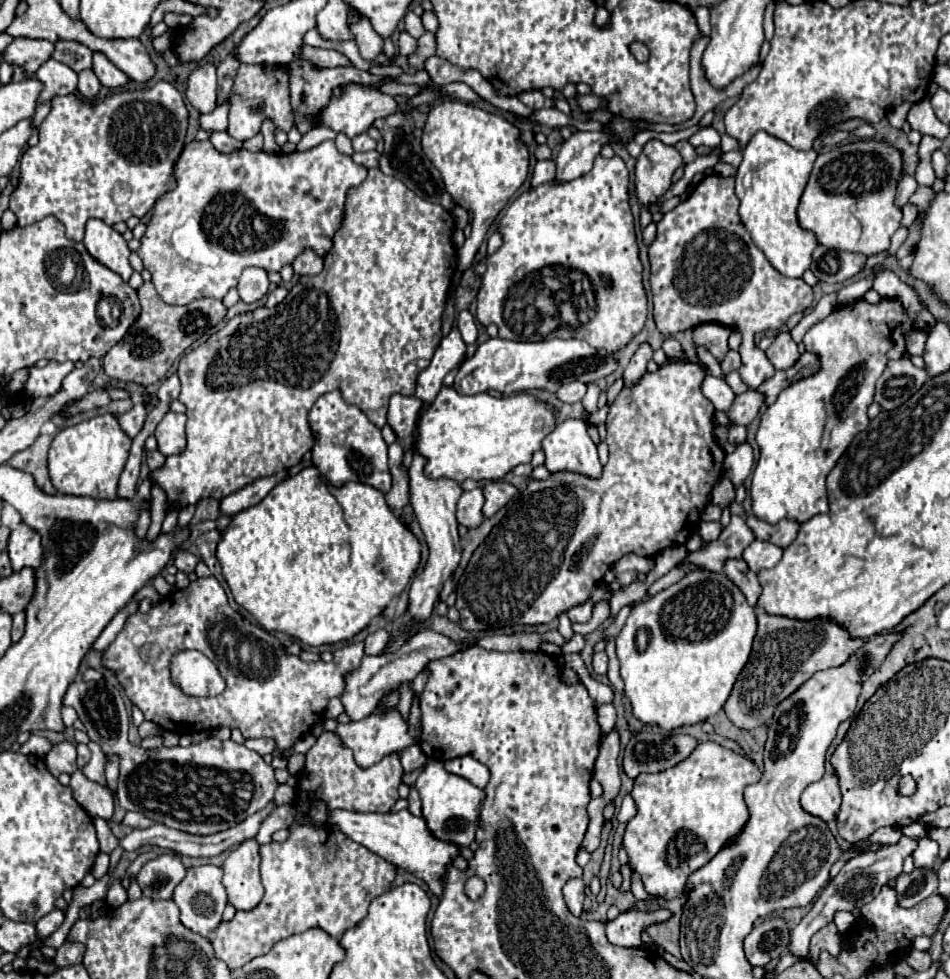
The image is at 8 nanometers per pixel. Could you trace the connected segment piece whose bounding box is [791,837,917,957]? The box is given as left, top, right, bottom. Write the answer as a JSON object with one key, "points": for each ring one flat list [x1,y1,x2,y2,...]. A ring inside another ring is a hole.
{"points":[[901,837,901,841,897,845,889,845,885,849,879,851,871,851,865,855,859,855,851,861,845,863,845,867,839,871,839,875,835,879,831,879,827,883,827,887,819,893,819,897,815,899,811,911,801,919,801,923,791,931,791,953,807,957,809,951,809,939,827,923,833,921,837,911,855,911,861,909,863,905,867,905,867,901,873,901,881,887,887,885,891,879,895,879,897,875,901,875,903,869,903,859,907,855,911,855,911,851,917,847,917,841,909,839,909,837]]}

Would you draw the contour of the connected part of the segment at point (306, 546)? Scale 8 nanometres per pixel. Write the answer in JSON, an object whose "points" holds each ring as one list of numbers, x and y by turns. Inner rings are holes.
{"points":[[305,467,303,471,299,471,293,477,287,477,285,481,281,481,279,485,275,485,269,495,249,507,239,511,237,515,231,517,231,523,227,527,227,531,223,533,219,545,217,545,217,559,223,567,223,577,235,597,235,601,245,607,267,631,281,631,287,633,291,637,301,639,307,645,331,645,331,643,339,643,339,641,349,641,353,639,353,635,357,635,361,629,365,629,373,617,377,617,409,583,409,579,413,577,413,573,419,567,421,561,421,545,417,541,417,537,395,517,395,513,389,509,383,493,371,485,365,483,347,483,345,487,333,487,321,473,317,467]]}

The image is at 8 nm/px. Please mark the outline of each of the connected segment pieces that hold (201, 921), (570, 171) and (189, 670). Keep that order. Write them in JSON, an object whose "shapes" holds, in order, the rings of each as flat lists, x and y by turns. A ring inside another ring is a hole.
{"shapes":[[[213,865,191,867,187,869,187,877,175,887,175,893,173,893,173,901,181,911,181,923,203,937,213,935,213,931,221,923,221,915,227,905,227,893,221,883,221,875,223,875,221,867,213,867]],[[577,131,567,141,563,141,559,155,555,159,557,175,555,181,573,181,583,173,589,173,593,167,593,159,599,155,601,147,615,137,607,133,593,131]],[[183,651,173,657,171,663,175,683,187,693,197,697,219,695,225,689,225,681,217,667,197,651]]]}

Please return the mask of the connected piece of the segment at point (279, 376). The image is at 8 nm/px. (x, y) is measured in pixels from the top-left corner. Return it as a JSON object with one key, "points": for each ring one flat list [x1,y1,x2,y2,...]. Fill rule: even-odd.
{"points":[[379,167,369,169,367,179,361,185,357,185,355,189,347,191,341,227,333,235,333,245,325,257,323,271,315,277,301,277,293,285,293,289,285,297,285,301,281,301,277,307,273,307,273,309,259,307,251,313,243,313,243,315,233,317,223,329,219,329,215,335,211,335,203,345,195,347,193,351,189,351,187,355,181,357,179,367,177,367,177,375,181,381,179,401,187,407,187,449,181,455,167,457,167,461,161,469,151,471,151,481,155,481,157,485,161,485,165,489,169,503,179,501,183,507,189,503,197,503,203,497,221,499,221,497,227,497,227,495,239,491,241,487,245,487,247,483,251,483,259,477,269,477,285,467,297,465,301,461,301,457,307,451,311,451,311,445,315,443,311,427,307,425,307,413,313,407,313,403,317,401,317,397,321,397,327,391,339,389,343,399,349,405,359,407,369,417,371,423,375,423,377,427,383,427,387,423,389,397,395,393,401,393,401,395,415,393,417,375,431,363,431,357,443,339,441,315,445,309,447,291,451,287,453,267,457,269,457,249,453,247,453,241,451,241,453,231,455,231,455,219,447,209,413,195,413,191,407,189,403,181,385,175]]}

